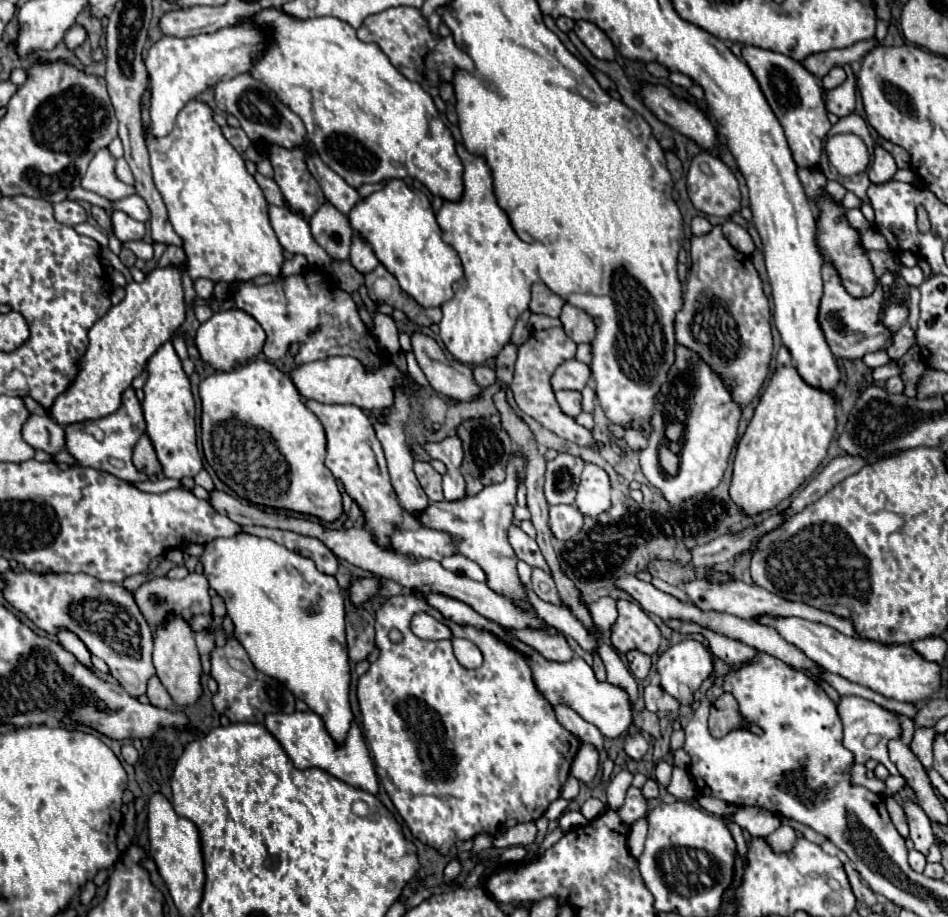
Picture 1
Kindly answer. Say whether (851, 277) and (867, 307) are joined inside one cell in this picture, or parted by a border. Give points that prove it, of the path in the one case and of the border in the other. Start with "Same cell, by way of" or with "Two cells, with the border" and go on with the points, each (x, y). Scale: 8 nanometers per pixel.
Two cells, with the border (825, 261), (830, 262), (834, 266), (838, 276), (840, 276), (841, 285), (852, 298), (860, 299), (871, 296), (876, 286), (880, 283)

